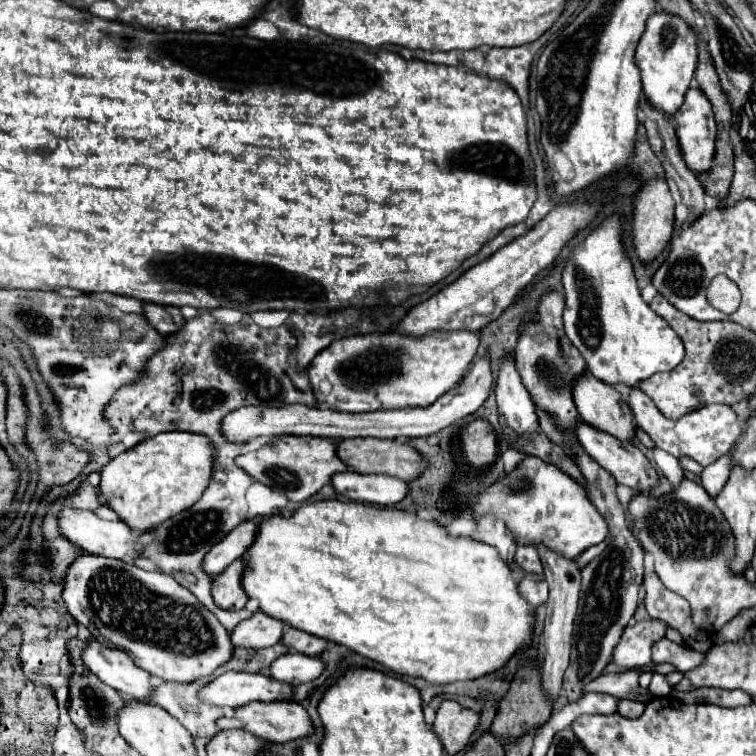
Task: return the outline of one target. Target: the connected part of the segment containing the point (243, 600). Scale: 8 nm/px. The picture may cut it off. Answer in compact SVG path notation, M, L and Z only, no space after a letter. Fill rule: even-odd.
M243 560L229 564L215 580L213 580L213 602L223 610L241 610L247 604L247 594L241 588L241 572Z

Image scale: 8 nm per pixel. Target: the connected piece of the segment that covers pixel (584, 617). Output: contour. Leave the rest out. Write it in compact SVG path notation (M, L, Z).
M583 448L581 458L575 458L577 466L581 468L585 480L587 480L587 496L593 502L593 506L599 510L599 514L605 518L609 526L611 542L605 548L605 552L597 558L593 558L583 570L581 570L581 594L579 594L579 608L573 628L573 642L571 642L571 664L565 672L563 692L569 698L569 702L575 702L581 698L583 684L595 680L599 672L609 664L613 648L617 640L621 638L621 632L633 618L639 602L639 588L643 582L643 548L633 538L633 534L627 528L623 506L615 494L615 478L601 468Z

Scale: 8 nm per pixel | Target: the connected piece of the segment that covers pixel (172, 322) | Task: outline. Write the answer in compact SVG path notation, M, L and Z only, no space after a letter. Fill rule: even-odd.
M143 304L143 314L145 314L147 322L151 322L151 326L155 330L159 330L161 336L167 336L171 332L177 332L179 326L183 324L181 312L177 308L171 308L171 306Z

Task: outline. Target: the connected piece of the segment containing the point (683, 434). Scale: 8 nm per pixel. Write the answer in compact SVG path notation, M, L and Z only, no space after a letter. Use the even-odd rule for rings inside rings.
M639 388L629 390L627 404L633 410L635 422L651 436L655 446L659 446L661 450L665 450L665 452L669 452L669 454L673 454L677 458L679 456L689 456L689 458L697 460L701 466L709 466L719 456L723 456L741 434L741 426L737 422L737 416L731 410L731 406L727 406L727 404L703 406L703 408L697 408L697 410L685 414L679 420L665 418L657 410L657 406L651 402L651 398L647 394L643 394Z

